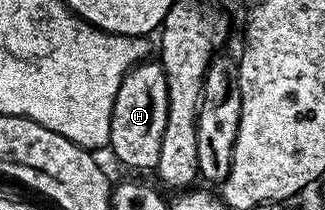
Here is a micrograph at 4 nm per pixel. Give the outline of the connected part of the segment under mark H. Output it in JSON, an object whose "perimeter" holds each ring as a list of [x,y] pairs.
{"perimeter":[[[143,62],[135,64],[129,72],[126,73],[124,82],[120,82],[120,90],[116,94],[116,102],[112,106],[112,130],[110,131],[110,143],[108,145],[109,151],[114,151],[114,156],[122,164],[127,164],[130,168],[150,168],[150,170],[157,169],[158,159],[160,158],[160,142],[164,139],[164,126],[168,126],[168,82],[166,75],[162,69],[161,63]]]}

